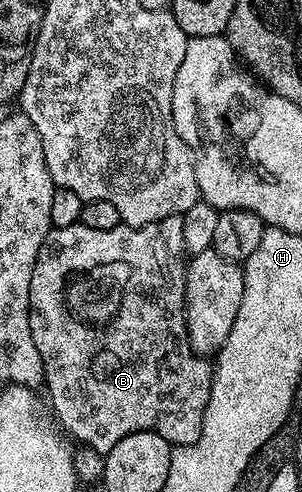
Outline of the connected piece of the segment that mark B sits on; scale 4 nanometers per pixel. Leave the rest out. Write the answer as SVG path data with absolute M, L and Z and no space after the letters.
M171 215L170 218L159 220L156 223L148 223L146 227L130 227L121 224L114 230L95 230L78 223L74 226L53 228L48 232L47 238L43 240L43 244L39 248L30 280L28 317L30 318L31 337L42 358L44 386L52 395L51 411L52 408L56 411L56 416L60 419L61 424L59 427L73 441L76 439L77 445L107 454L114 446L118 446L118 442L122 438L135 432L156 432L173 446L198 442L198 434L202 434L202 418L206 414L206 406L210 402L214 368L209 359L197 355L189 345L188 327L185 322L187 263L183 259L174 261L177 252L179 254L182 248L179 241L183 221L183 216Z

